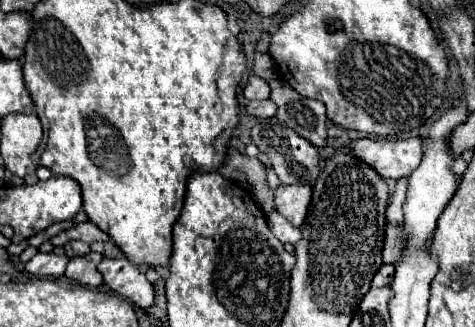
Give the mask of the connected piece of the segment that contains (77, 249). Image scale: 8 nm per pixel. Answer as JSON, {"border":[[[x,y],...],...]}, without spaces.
{"border":[[[80,241],[66,243],[66,245],[64,245],[64,249],[66,249],[66,255],[68,255],[68,257],[74,257],[74,255],[86,255],[86,253],[90,253],[90,245],[80,243]]]}

